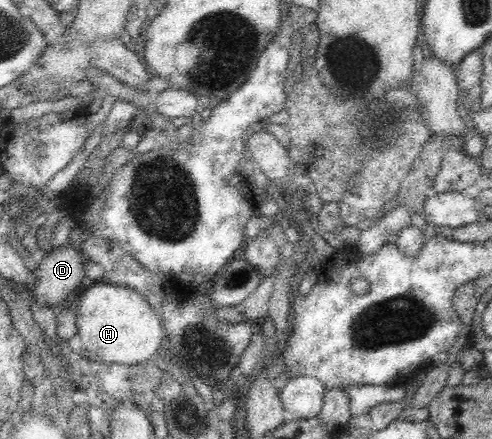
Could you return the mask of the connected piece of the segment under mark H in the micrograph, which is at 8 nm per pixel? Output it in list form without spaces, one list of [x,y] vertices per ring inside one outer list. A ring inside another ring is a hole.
[[[94,283],[84,293],[78,308],[76,328],[78,335],[90,353],[90,359],[104,363],[136,365],[152,359],[165,341],[161,319],[138,291],[108,283]]]

